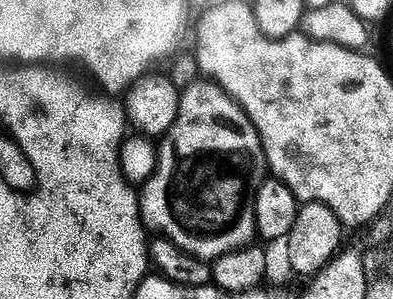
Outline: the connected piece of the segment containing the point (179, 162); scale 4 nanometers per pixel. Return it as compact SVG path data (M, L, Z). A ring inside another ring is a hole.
M188 84L179 98L177 119L157 146L156 171L142 186L138 198L143 228L208 263L214 263L229 253L246 250L254 242L251 240L257 237L257 191L261 191L264 181L268 180L269 166L259 133L239 102L234 101L220 85L215 84L211 89L194 89Z

